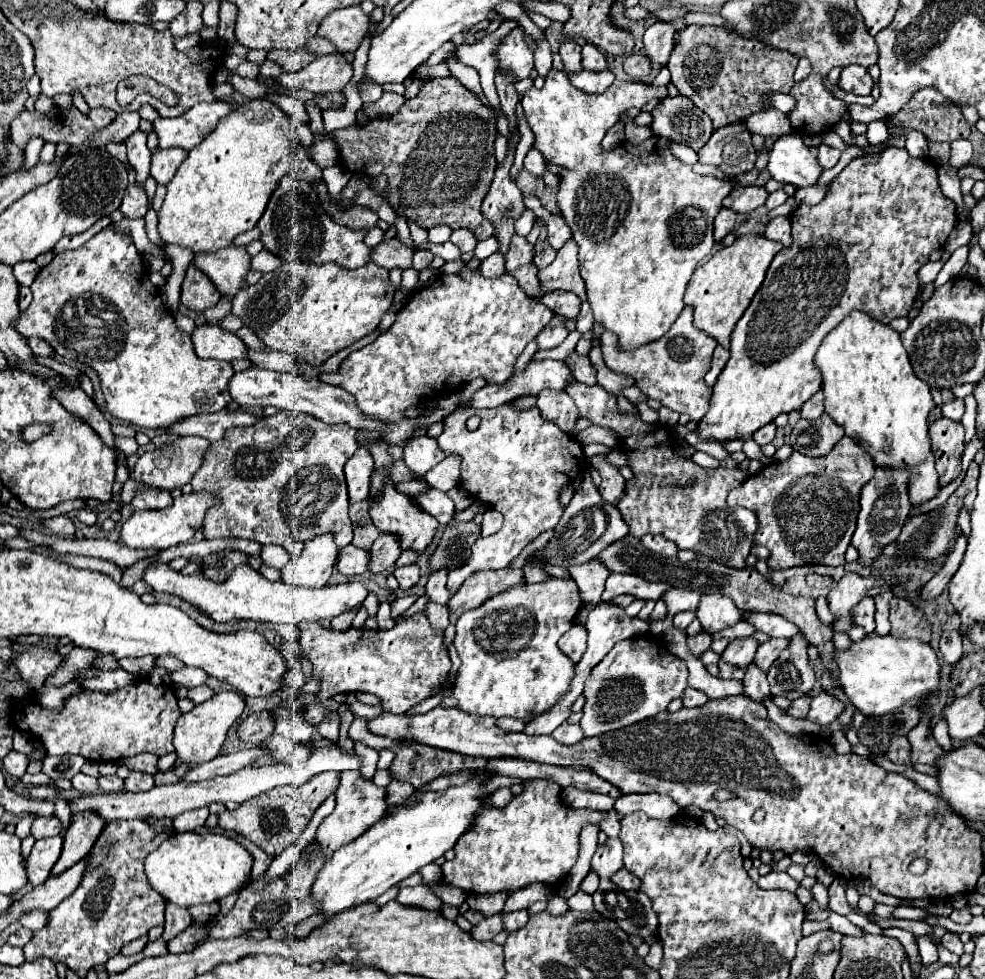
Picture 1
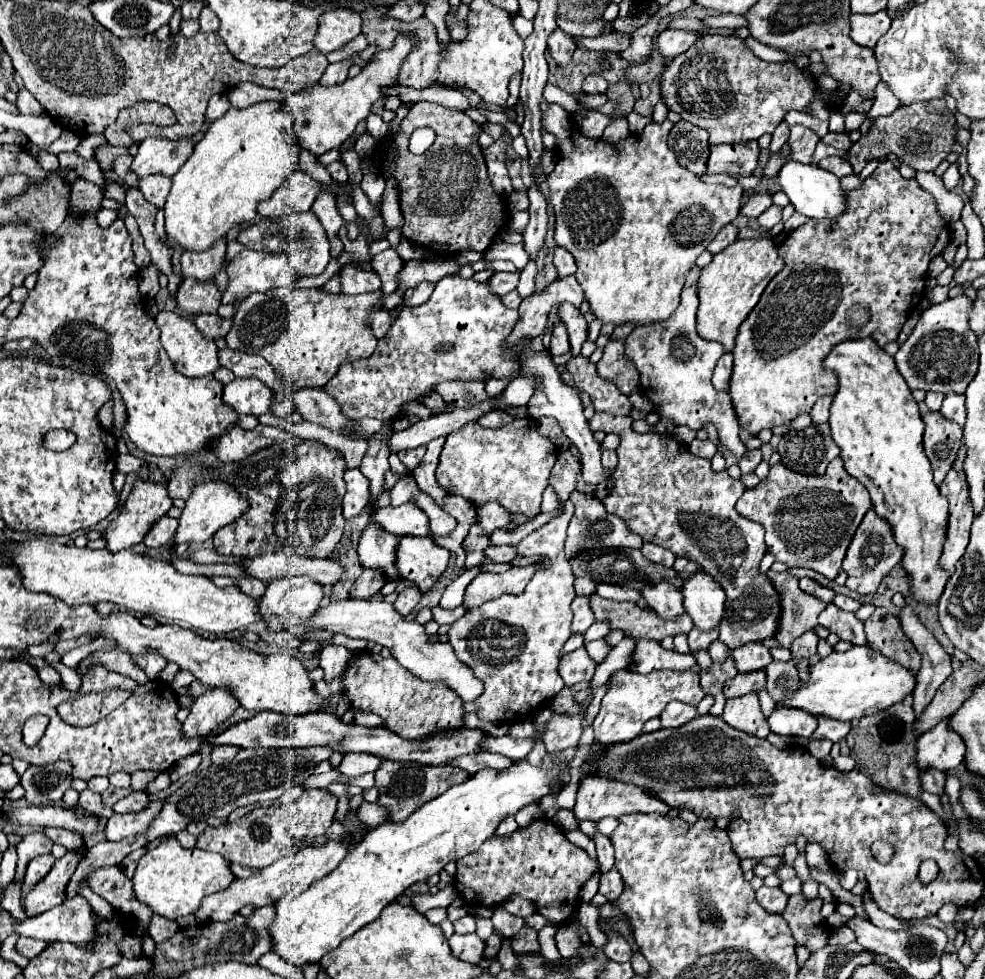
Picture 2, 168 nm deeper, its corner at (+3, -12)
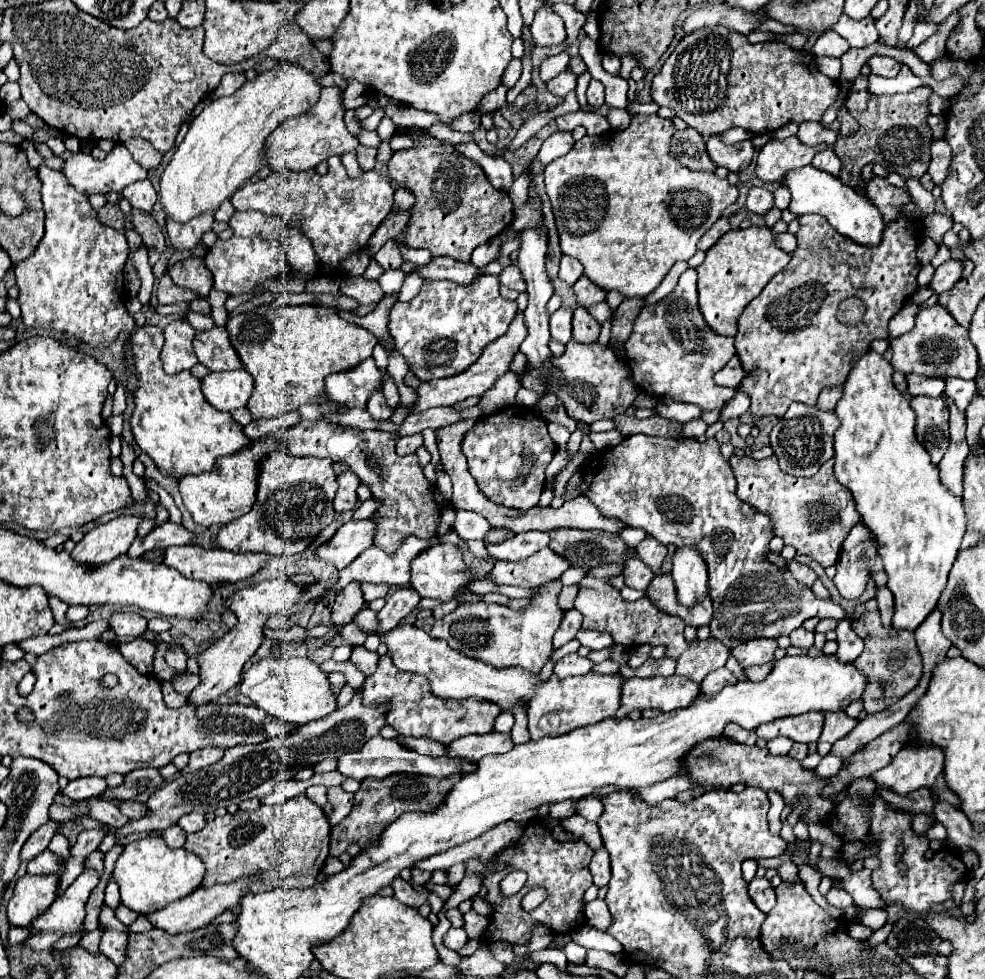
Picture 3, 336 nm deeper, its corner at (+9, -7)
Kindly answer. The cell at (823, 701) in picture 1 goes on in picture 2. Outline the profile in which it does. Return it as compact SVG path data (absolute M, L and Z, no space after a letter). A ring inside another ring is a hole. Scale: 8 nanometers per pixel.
M818 717L818 729L810 739L828 739L832 743L842 741L850 733L852 725L848 721L832 721L828 717Z

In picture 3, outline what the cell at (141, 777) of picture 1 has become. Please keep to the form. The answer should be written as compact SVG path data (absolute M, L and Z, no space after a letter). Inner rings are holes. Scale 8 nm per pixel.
M130 800L130 802L120 802L118 808L120 808L120 812L122 812L126 818L130 818L130 820L140 818L140 816L146 814L146 806L144 806L142 802L132 802L132 800Z

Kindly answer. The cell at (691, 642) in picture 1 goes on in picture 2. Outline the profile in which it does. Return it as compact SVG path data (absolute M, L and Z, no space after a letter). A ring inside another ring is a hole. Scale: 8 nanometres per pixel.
M692 629L688 633L688 643L690 643L690 651L698 651L698 649L708 649L708 645L718 639L718 629L712 631L700 631L700 629Z

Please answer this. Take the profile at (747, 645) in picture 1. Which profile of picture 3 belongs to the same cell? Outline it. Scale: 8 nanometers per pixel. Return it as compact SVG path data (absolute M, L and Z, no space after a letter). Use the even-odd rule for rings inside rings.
M758 638L758 640L748 640L732 650L732 656L740 662L742 668L750 668L756 664L766 664L774 658L776 642L768 638Z

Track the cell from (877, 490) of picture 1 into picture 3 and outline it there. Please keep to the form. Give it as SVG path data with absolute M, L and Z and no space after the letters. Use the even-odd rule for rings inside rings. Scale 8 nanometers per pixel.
M858 522L842 544L840 558L836 562L834 584L842 598L860 598L866 590L870 570L878 558L878 544L864 522Z

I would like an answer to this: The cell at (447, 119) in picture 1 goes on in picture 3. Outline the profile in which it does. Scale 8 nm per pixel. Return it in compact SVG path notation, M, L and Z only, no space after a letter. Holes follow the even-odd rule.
M406 128L406 136L410 136L416 146L394 152L390 160L390 178L416 198L404 230L406 246L426 248L432 256L450 256L468 262L476 246L508 228L514 218L512 200L506 192L498 192L488 182L484 170L462 156L454 144L436 140L422 128Z

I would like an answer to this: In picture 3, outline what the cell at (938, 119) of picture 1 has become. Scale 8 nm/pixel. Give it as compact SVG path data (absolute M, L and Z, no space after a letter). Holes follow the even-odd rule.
M920 86L908 94L898 96L870 96L868 90L852 92L846 100L848 112L858 120L860 128L850 138L840 138L834 144L834 152L842 160L840 180L848 186L858 184L858 174L862 166L876 162L888 172L898 172L904 178L920 178L930 164L930 144L932 130L928 126L928 98L932 94L930 86Z

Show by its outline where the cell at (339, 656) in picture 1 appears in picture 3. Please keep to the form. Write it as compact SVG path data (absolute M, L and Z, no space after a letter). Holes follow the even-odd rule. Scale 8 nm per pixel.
M380 656L378 668L374 674L366 676L362 684L362 704L366 706L388 706L386 708L386 722L400 734L400 736L414 736L414 738L430 738L442 744L452 744L454 740L466 734L486 734L492 730L494 718L500 714L500 708L492 702L474 700L442 700L430 692L430 684L422 680L418 674L406 674L396 670L390 656Z

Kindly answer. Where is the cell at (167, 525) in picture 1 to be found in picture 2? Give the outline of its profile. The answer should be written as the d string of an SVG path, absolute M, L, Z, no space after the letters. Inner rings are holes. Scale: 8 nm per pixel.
M206 481L200 483L192 489L186 507L182 511L180 527L176 531L176 545L182 541L188 543L204 543L206 539L210 539L220 527L236 521L238 517L242 517L242 513L248 509L248 501L244 501L244 497L240 497L240 493L236 493L236 489L232 489L226 481Z

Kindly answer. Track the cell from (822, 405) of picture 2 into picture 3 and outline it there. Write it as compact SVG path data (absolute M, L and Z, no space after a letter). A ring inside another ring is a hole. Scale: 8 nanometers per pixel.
M824 388L824 390L820 392L820 396L818 396L816 406L818 406L820 410L828 412L828 410L832 410L834 404L838 402L838 396L842 396L842 388Z

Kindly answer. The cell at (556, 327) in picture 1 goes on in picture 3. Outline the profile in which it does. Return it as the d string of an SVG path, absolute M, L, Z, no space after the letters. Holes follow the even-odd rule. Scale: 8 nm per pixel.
M558 308L552 316L550 316L550 334L556 342L566 344L572 338L572 328L570 328L570 316L572 310L566 308Z

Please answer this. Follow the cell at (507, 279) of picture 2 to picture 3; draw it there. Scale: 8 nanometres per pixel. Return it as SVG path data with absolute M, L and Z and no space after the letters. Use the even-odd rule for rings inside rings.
M510 264L510 266L506 266L502 272L500 272L500 284L502 286L508 286L508 288L512 288L512 290L518 290L518 292L522 292L526 286L524 286L524 280L522 280L522 276L520 276L520 272L518 272L518 268L514 266L514 264Z

